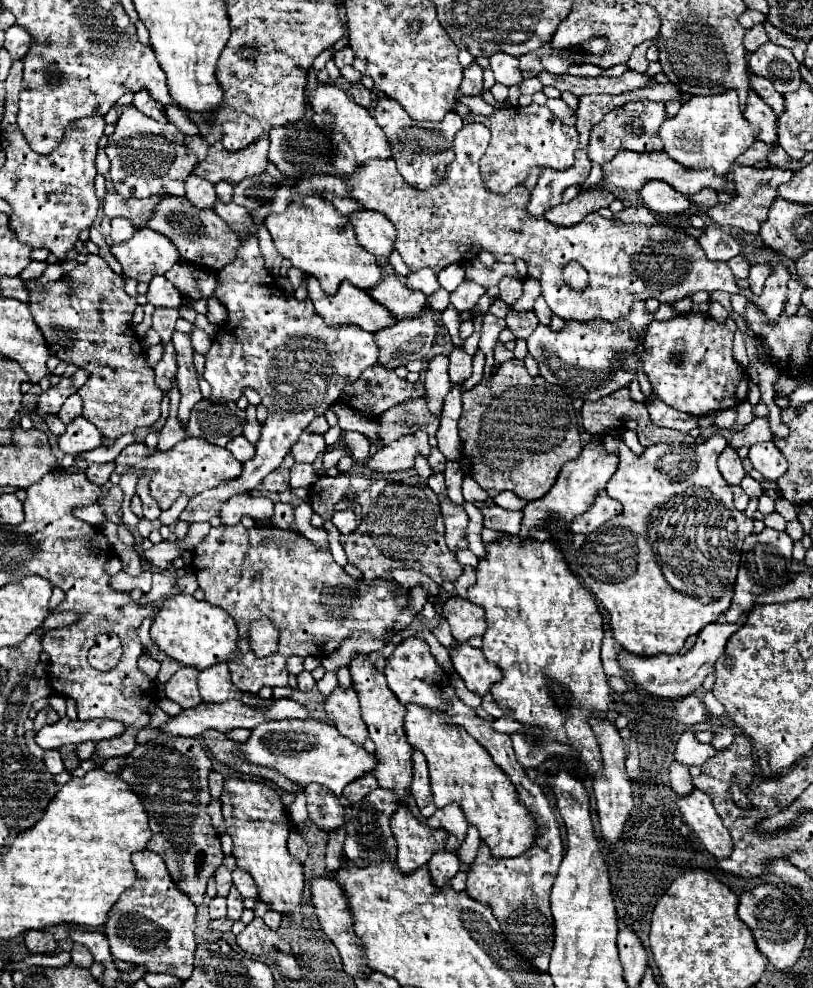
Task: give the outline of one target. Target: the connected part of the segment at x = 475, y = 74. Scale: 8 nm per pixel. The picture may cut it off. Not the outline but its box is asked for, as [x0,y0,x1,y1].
[459,61,483,95]

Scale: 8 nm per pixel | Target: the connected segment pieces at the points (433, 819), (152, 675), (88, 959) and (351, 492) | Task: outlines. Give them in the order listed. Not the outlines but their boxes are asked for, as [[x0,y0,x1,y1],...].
[[427,803,467,851],[139,653,161,681],[71,943,93,969],[309,473,463,585]]

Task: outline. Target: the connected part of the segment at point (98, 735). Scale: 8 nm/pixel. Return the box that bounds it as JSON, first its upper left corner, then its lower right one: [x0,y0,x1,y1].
[35,717,127,749]

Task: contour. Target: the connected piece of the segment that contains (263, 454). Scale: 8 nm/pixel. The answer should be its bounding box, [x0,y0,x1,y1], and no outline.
[179,233,379,525]

